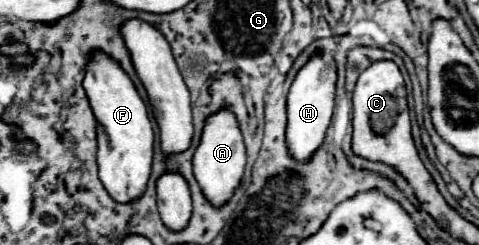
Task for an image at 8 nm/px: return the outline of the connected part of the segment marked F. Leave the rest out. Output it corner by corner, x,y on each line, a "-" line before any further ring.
95,52
91,64
87,66
83,88
97,118
99,178
115,202
135,202
145,192
153,160
153,130
147,108
131,78
111,56
103,52

